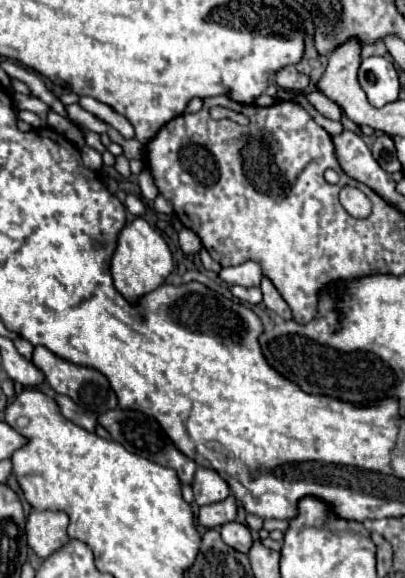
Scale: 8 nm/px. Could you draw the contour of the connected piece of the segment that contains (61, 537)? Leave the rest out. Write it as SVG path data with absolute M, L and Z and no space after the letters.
M31 511L27 517L27 545L47 559L69 543L67 537L69 517L63 511Z

